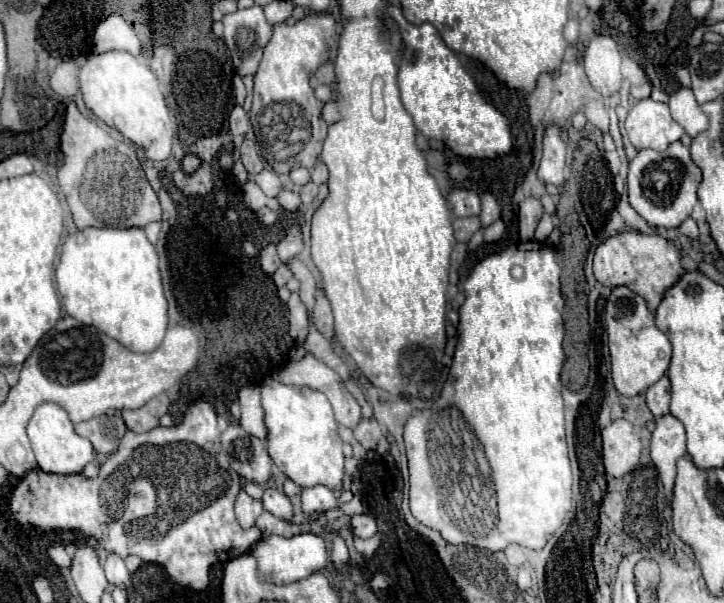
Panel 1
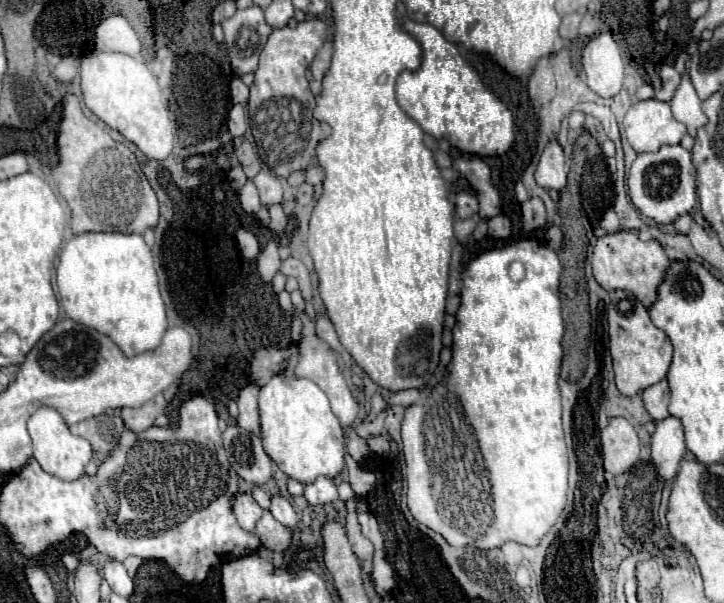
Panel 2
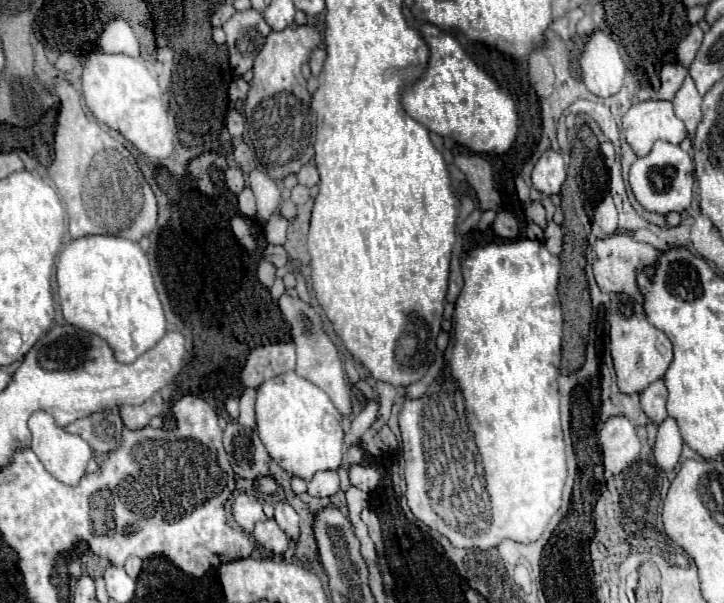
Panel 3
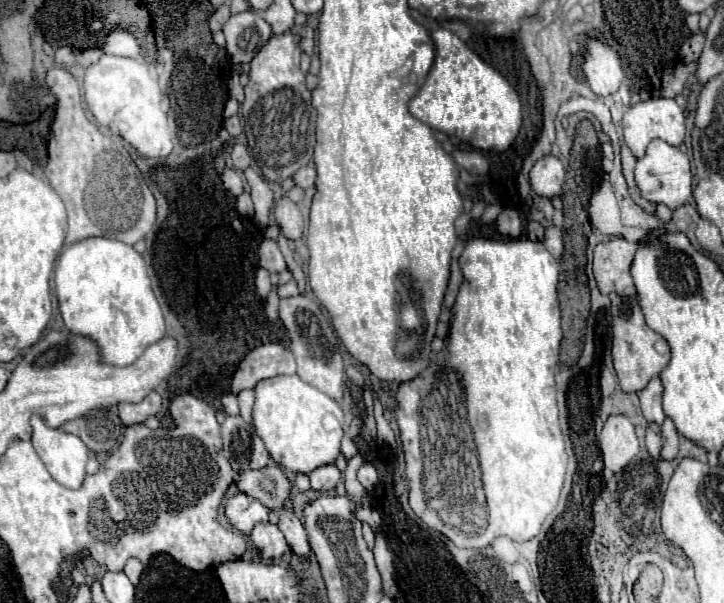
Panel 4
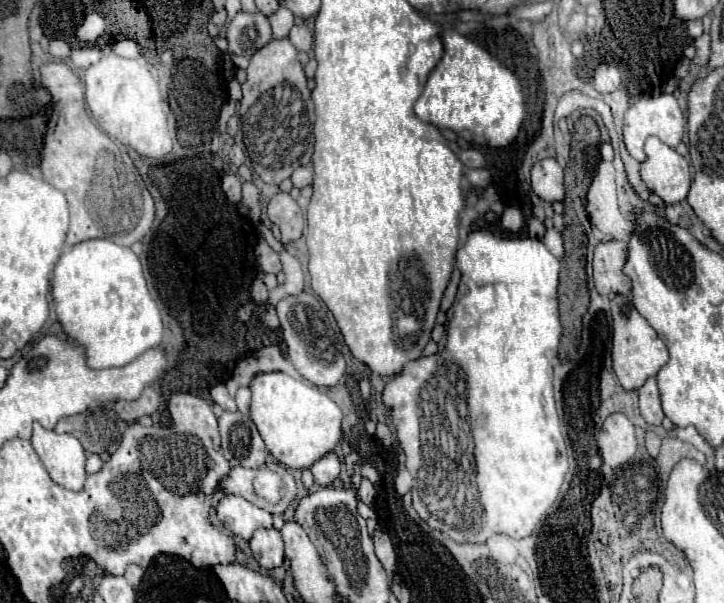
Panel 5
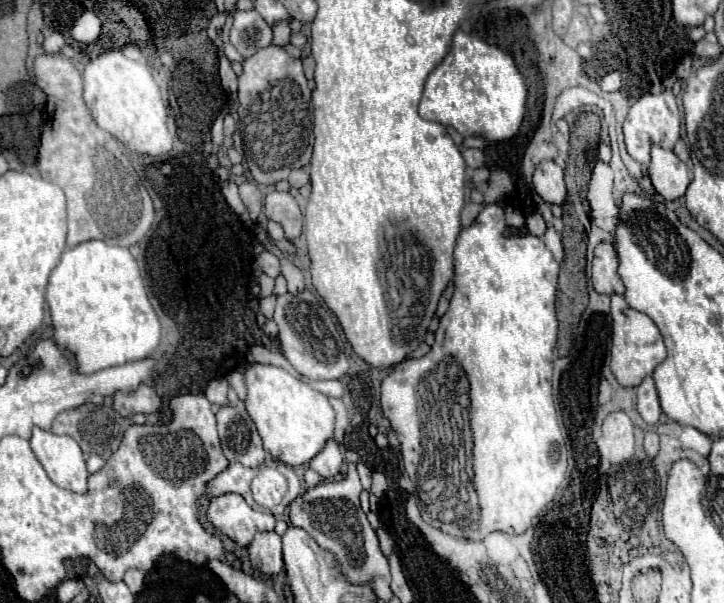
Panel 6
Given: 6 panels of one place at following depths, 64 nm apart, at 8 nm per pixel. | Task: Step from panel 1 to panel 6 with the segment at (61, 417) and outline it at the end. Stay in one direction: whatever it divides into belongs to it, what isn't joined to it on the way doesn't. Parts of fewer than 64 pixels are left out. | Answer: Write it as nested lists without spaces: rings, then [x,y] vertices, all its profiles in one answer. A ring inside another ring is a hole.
[[[34,428],[30,446],[48,478],[66,490],[88,492],[88,470],[78,442],[70,436],[58,436],[42,428]]]

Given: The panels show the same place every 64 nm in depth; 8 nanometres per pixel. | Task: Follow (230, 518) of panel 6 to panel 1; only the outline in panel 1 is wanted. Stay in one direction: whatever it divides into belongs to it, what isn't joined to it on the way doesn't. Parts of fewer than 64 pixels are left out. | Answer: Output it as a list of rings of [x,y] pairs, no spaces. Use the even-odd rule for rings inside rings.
[[[240,490],[240,494],[236,496],[236,518],[240,522],[242,528],[252,528],[256,518],[264,512],[262,502],[254,500],[252,496],[248,496],[244,490]]]

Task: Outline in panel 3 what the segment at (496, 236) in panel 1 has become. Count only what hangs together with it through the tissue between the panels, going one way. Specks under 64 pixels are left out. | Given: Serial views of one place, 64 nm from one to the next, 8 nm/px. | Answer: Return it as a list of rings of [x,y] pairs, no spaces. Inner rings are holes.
[[[504,210],[498,212],[492,228],[502,238],[516,238],[518,236],[518,220],[512,212],[504,212]]]

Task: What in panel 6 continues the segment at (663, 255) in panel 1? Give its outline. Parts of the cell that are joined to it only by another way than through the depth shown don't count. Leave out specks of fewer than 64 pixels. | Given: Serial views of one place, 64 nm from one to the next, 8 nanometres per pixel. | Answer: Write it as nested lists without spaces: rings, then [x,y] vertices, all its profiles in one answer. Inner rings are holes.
[[[600,242],[594,248],[594,262],[592,262],[592,282],[594,290],[600,294],[624,294],[624,284],[616,274],[618,258],[616,250],[610,242]]]

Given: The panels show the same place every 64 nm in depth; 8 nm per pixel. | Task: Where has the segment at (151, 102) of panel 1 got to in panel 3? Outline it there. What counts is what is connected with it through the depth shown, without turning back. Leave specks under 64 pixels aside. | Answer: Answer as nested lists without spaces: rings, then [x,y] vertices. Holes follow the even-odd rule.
[[[96,52],[84,62],[82,92],[94,118],[120,132],[148,158],[168,158],[174,150],[174,128],[168,118],[168,96],[158,86],[154,72],[140,58]]]

